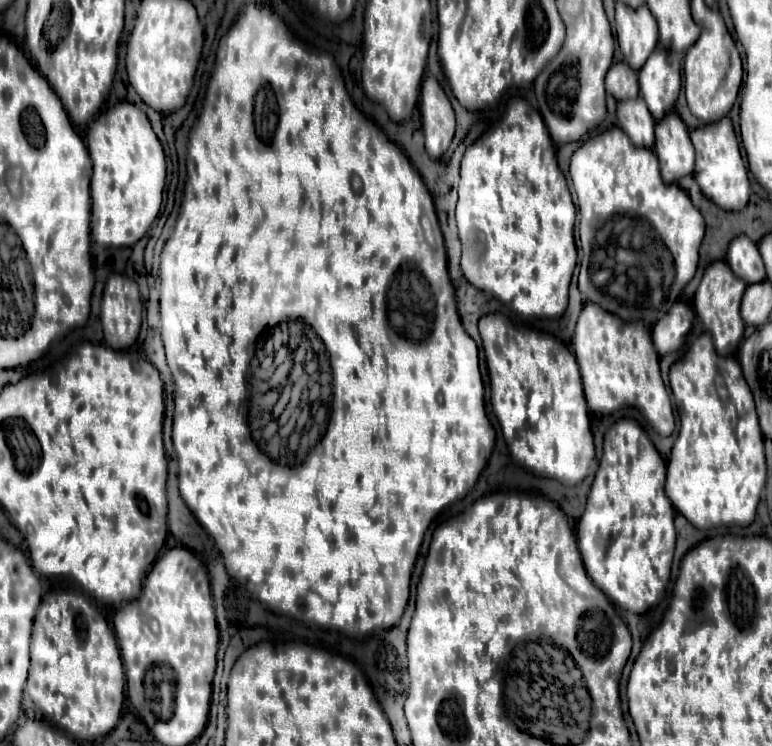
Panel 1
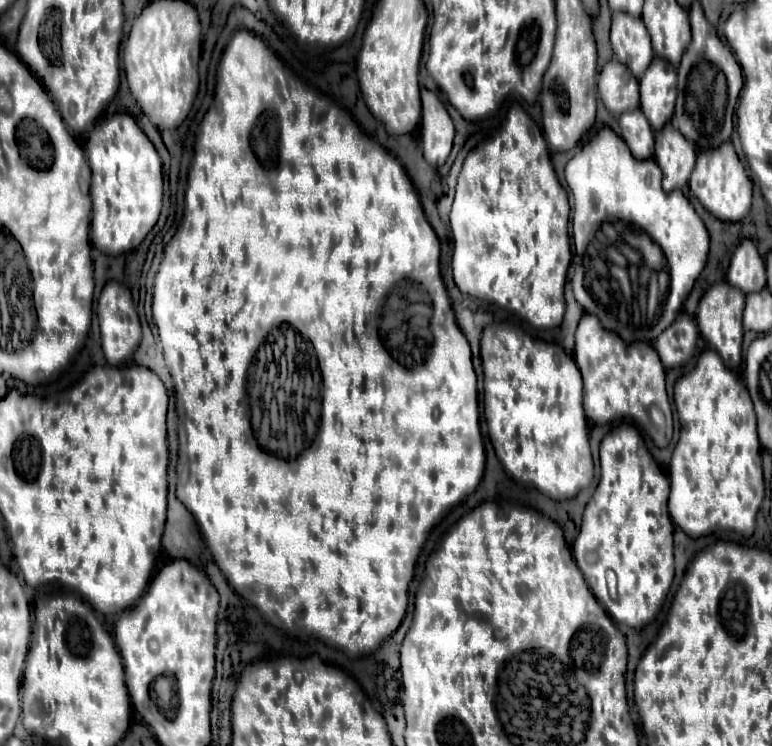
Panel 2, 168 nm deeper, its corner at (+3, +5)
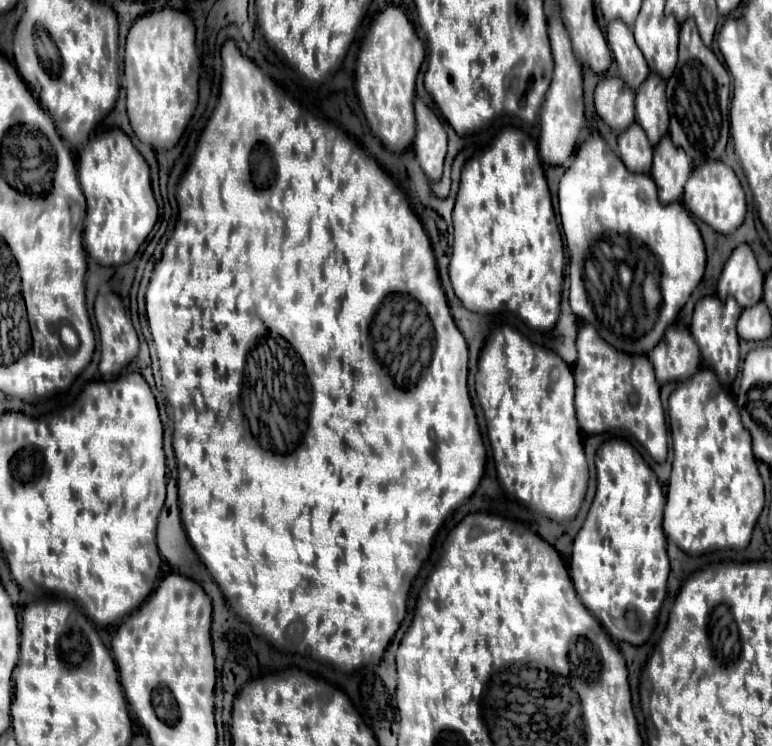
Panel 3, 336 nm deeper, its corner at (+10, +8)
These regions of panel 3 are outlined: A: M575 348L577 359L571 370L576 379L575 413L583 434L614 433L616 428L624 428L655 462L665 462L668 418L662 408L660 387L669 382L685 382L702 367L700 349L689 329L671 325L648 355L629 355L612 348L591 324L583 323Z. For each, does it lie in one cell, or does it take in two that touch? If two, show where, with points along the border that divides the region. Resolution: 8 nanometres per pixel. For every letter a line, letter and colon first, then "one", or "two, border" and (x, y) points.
A: two, border (647, 355), (655, 380), (660, 385)

